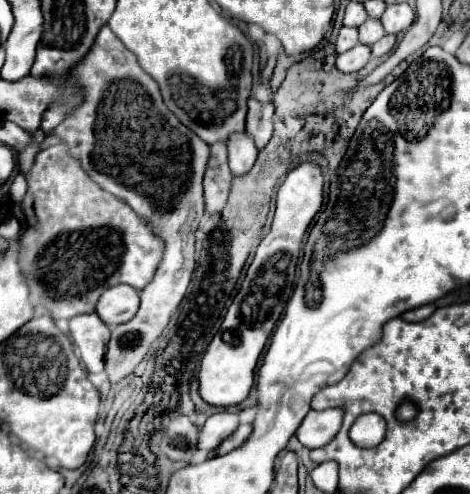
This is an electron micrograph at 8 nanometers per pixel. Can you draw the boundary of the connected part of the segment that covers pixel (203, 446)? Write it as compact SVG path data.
M217 412L213 414L203 428L199 430L199 444L197 448L203 452L215 450L229 434L233 434L239 426L239 416L229 414L229 412Z

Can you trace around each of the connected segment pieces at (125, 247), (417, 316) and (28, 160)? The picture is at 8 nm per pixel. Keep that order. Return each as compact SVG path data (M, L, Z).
M67 144L41 150L25 178L29 192L33 194L37 224L25 230L21 264L31 288L33 302L43 306L53 316L53 320L69 320L73 316L93 312L99 296L115 284L129 284L137 290L143 290L153 280L155 268L163 258L163 240L155 236L151 224L137 216L129 204L123 204L123 200L111 196L99 188L99 184L87 178L79 160L69 154Z
M427 304L427 306L421 306L421 308L415 308L415 310L405 312L401 318L407 320L407 322L419 322L419 320L425 320L427 316L431 316L433 312L435 312L435 306L433 304Z
M35 144L35 146L27 146L27 148L21 152L21 158L19 158L19 170L21 170L21 174L25 174L25 172L31 168L33 158L35 158L39 151L40 147Z

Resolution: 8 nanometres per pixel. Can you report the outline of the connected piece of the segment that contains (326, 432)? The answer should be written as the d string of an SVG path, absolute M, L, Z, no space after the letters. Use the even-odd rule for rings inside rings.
M339 408L321 410L321 412L311 410L305 416L305 420L301 422L295 436L307 448L325 446L329 440L333 440L333 436L340 430L343 414L343 410Z

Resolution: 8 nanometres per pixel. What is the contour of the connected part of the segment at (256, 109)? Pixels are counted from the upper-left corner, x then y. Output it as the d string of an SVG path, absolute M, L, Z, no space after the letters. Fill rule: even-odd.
M255 98L249 100L247 128L245 130L255 138L257 148L263 148L269 142L271 134L273 134L273 112L275 112L273 102L261 104Z

